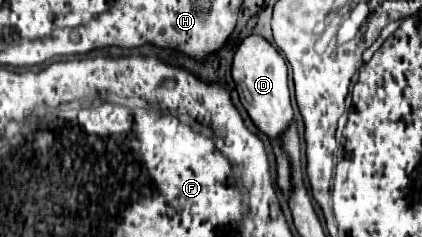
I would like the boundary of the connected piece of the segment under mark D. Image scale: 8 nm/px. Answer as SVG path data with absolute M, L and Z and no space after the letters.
M251 34L239 44L239 48L233 56L233 80L237 84L239 100L245 106L247 114L251 116L255 126L261 132L265 132L273 142L273 152L277 156L277 182L287 196L287 192L289 192L289 158L285 158L285 152L275 142L277 136L281 134L281 130L293 118L293 110L291 110L291 102L289 102L289 88L287 88L285 60L277 52L277 48L271 46L263 36Z

